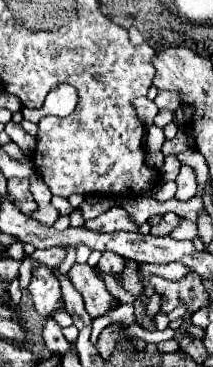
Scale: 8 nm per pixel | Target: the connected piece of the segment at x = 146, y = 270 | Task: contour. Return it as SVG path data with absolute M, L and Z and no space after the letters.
M169 263L169 265L137 265L137 273L145 277L163 277L163 279L183 279L185 275L193 273L183 263Z

